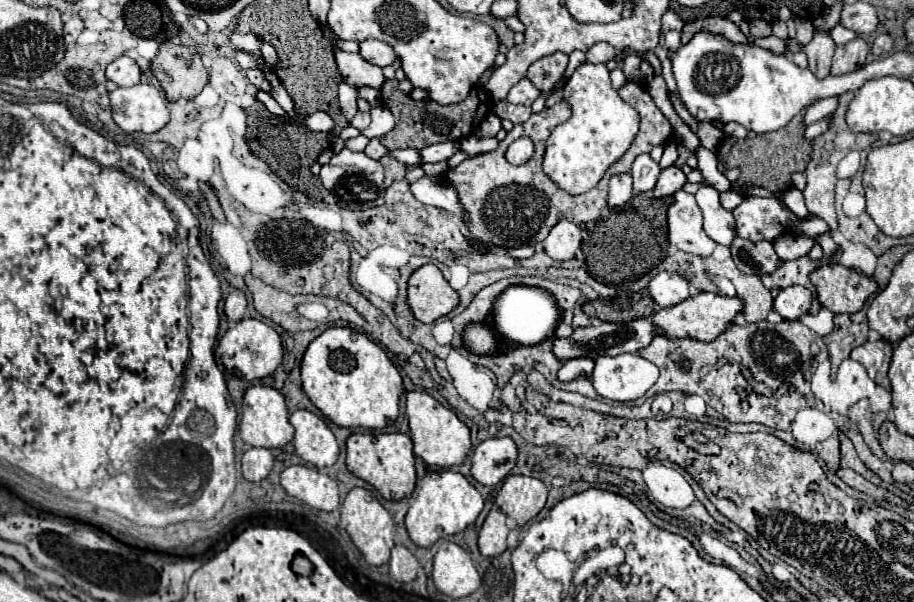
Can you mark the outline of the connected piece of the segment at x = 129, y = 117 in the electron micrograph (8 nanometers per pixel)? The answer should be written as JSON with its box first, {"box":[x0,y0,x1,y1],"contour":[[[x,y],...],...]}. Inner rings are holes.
{"box":[109,83,169,133],"contour":[[[137,83],[129,89],[109,93],[113,121],[127,133],[155,133],[169,121],[169,111],[163,95],[151,83]]]}

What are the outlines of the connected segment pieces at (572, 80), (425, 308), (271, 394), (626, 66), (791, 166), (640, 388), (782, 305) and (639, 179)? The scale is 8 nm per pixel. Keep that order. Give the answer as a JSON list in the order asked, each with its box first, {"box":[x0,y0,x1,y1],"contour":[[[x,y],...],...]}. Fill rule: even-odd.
[{"box":[543,63,639,195],"contour":[[[581,63],[565,83],[563,99],[571,107],[571,117],[549,135],[543,171],[569,195],[581,195],[593,189],[605,169],[629,149],[639,131],[639,113],[611,87],[609,69],[603,63]]]},{"box":[407,263,459,323],"contour":[[[429,263],[411,273],[407,281],[407,303],[421,323],[433,323],[459,303],[457,291],[449,287],[441,271]]]},{"box":[239,385,295,449],"contour":[[[253,385],[245,391],[239,435],[247,445],[277,449],[277,447],[287,445],[293,439],[293,433],[295,433],[295,429],[289,423],[289,413],[287,413],[287,407],[285,407],[285,399],[279,391],[275,391],[273,387],[265,387],[265,385]]]},{"box":[623,53,641,81],"contour":[[[629,53],[625,59],[623,59],[623,73],[629,81],[641,81],[641,75],[639,75],[639,55],[637,53]]]},{"box":[717,111,811,193],"contour":[[[805,111],[797,113],[789,127],[781,127],[781,131],[769,131],[765,135],[757,135],[755,139],[735,139],[725,137],[717,149],[717,157],[725,167],[739,167],[741,175],[735,183],[731,183],[731,189],[741,193],[741,189],[747,187],[765,187],[769,191],[785,191],[791,187],[791,175],[797,171],[805,171],[805,165],[811,155],[811,143],[803,137],[805,125],[803,125]]]},{"box":[591,353,659,403],"contour":[[[637,353],[597,357],[591,381],[595,391],[611,401],[627,403],[643,397],[657,381],[659,369]]]},{"box":[773,285,811,321],"contour":[[[801,285],[783,287],[779,295],[773,299],[773,309],[787,321],[807,315],[809,305],[811,305],[811,291],[807,291]]]},{"box":[631,155,661,193],"contour":[[[639,155],[633,163],[633,169],[631,169],[631,175],[633,175],[633,189],[637,193],[645,193],[645,191],[651,191],[657,183],[657,177],[659,177],[661,169],[659,165],[649,157],[649,155]]]}]

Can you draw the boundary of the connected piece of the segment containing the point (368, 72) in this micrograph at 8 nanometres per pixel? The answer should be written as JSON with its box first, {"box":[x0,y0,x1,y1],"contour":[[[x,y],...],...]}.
{"box":[335,51,385,89],"contour":[[[335,51],[335,59],[337,59],[339,73],[343,75],[343,81],[355,89],[361,89],[361,87],[379,89],[381,83],[385,81],[381,69],[377,65],[367,63],[359,53]]]}

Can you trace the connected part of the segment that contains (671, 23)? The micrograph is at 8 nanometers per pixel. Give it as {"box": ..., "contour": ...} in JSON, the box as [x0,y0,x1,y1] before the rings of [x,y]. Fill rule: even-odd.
{"box":[661,11,683,33],"contour":[[[667,11],[667,13],[663,15],[663,25],[661,25],[661,31],[663,31],[663,33],[667,33],[667,31],[671,31],[671,29],[681,31],[681,27],[683,27],[683,21],[679,19],[677,13]]]}

